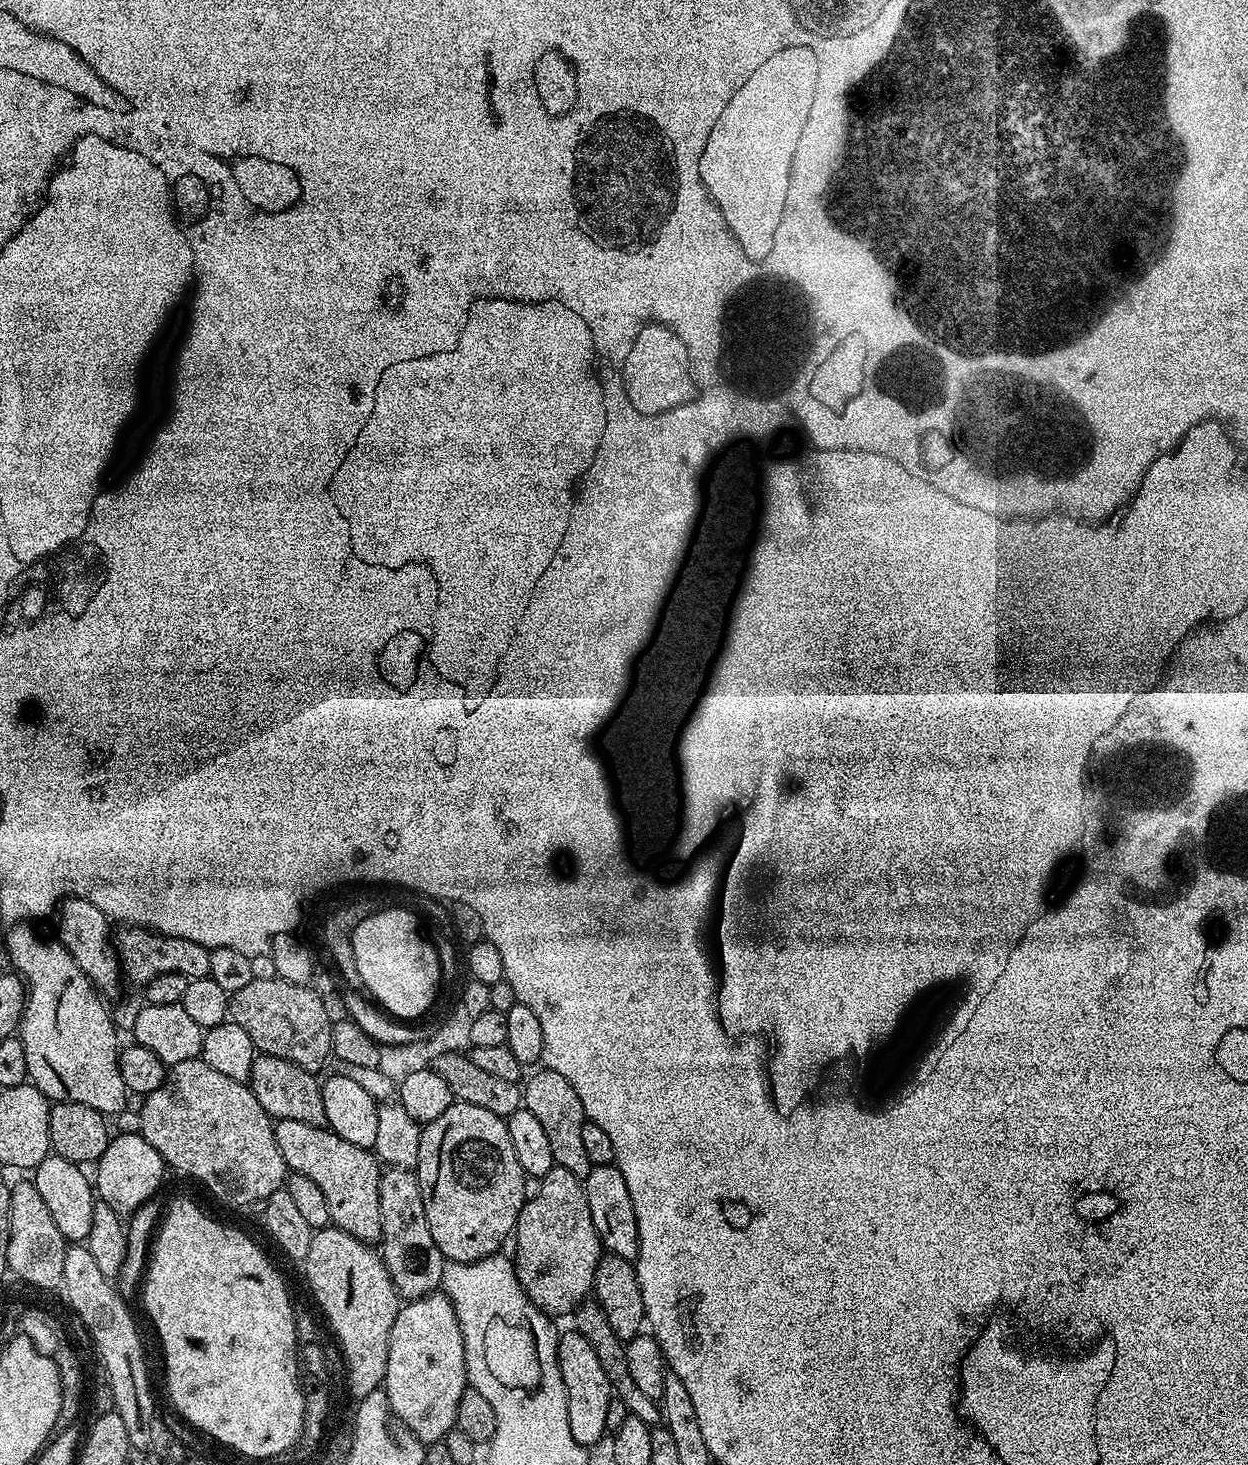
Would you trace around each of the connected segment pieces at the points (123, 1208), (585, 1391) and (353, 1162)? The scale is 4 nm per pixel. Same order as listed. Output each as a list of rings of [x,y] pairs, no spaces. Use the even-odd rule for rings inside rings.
[[[120,1132],[108,1141],[106,1150],[95,1161],[94,1192],[99,1203],[108,1204],[115,1212],[131,1214],[143,1203],[157,1195],[160,1183],[164,1180],[166,1165],[164,1159],[146,1142],[146,1138],[136,1133]]]
[[[569,1330],[558,1339],[558,1366],[562,1370],[562,1382],[566,1386],[566,1406],[570,1418],[570,1434],[574,1434],[574,1442],[585,1446],[593,1446],[600,1439],[605,1439],[606,1431],[606,1406],[608,1406],[613,1393],[613,1388],[602,1370],[602,1365],[595,1354],[593,1346],[578,1331]]]
[[[276,1120],[274,1138],[289,1169],[306,1174],[306,1178],[311,1178],[321,1188],[326,1206],[330,1206],[330,1221],[335,1227],[365,1242],[381,1239],[378,1192],[382,1164],[369,1149],[346,1142],[328,1126],[319,1128],[293,1120]]]

